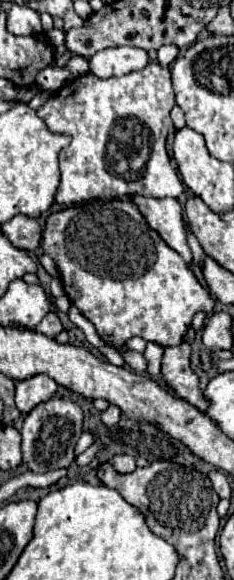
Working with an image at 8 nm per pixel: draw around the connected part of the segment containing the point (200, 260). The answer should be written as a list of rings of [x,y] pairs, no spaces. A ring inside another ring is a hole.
[[[188,228],[188,244],[190,244],[190,250],[192,250],[192,254],[194,254],[194,264],[198,266],[198,268],[202,268],[204,266],[204,250],[200,248],[200,244],[198,244],[198,240],[196,240],[196,236],[190,232],[190,228]]]

